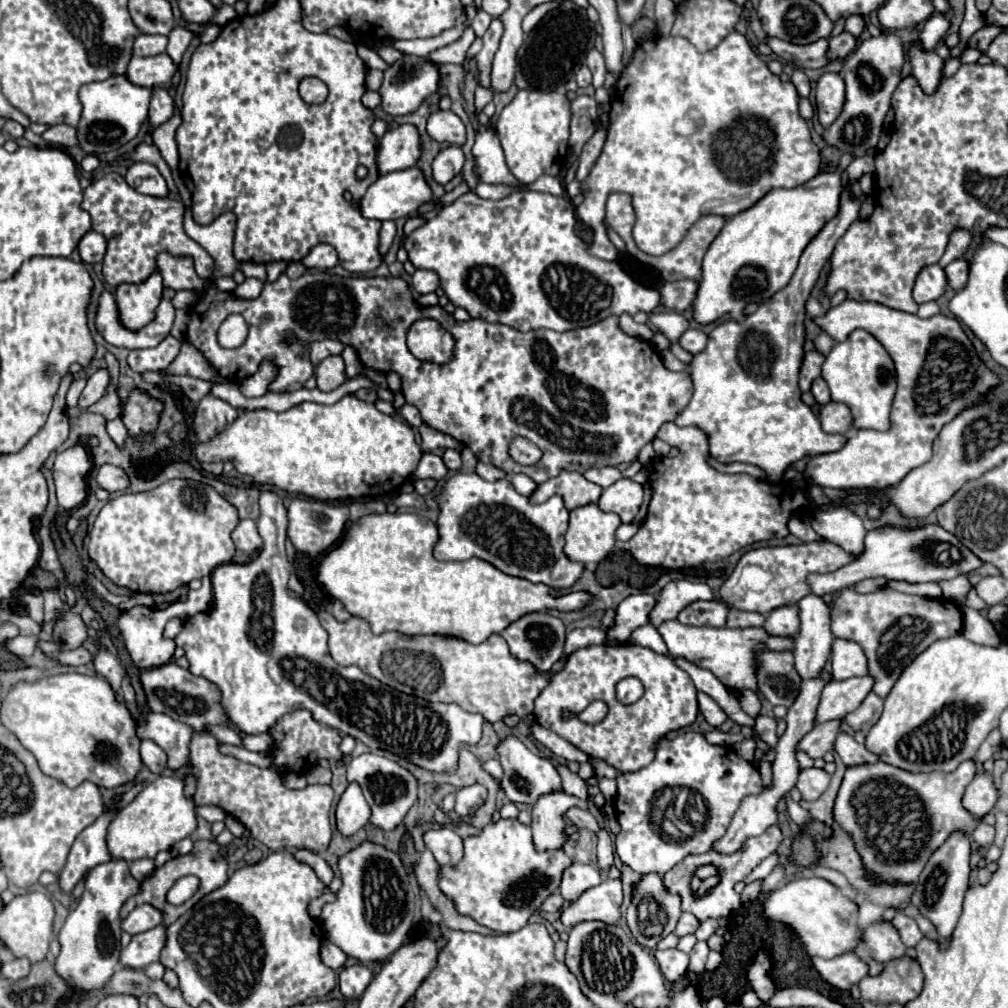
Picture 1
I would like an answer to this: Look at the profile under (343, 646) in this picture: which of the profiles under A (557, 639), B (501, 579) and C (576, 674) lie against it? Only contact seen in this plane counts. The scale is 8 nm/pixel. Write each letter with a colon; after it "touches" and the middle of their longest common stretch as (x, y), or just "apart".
A: touches (519, 657)
B: touches (423, 634)
C: touches (539, 694)

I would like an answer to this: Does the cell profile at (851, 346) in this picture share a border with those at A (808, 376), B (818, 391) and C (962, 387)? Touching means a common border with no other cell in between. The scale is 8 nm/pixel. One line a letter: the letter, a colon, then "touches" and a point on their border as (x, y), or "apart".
A: touches (821, 365)
B: touches (827, 386)
C: touches (895, 374)

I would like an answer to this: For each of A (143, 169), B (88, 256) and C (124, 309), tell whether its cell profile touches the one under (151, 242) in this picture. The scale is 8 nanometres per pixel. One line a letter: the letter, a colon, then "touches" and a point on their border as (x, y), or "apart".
A: touches (141, 192)
B: touches (104, 239)
C: touches (136, 283)

